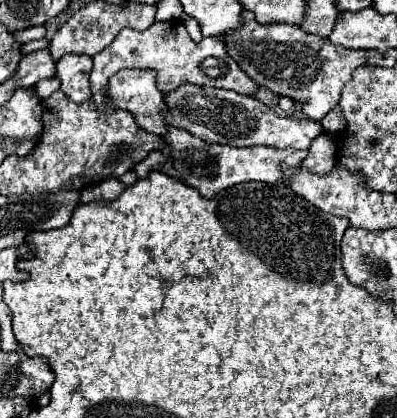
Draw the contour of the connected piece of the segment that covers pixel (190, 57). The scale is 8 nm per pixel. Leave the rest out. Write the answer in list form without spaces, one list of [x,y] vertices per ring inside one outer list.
[[[180,20],[170,22],[154,22],[144,32],[136,32],[132,28],[124,28],[112,42],[112,46],[98,52],[94,58],[94,68],[90,74],[90,88],[92,88],[92,102],[96,104],[98,112],[112,112],[108,108],[108,78],[122,68],[140,68],[140,70],[156,70],[160,78],[160,92],[168,94],[182,84],[196,84],[196,86],[214,86],[234,90],[238,94],[252,96],[258,86],[248,78],[244,70],[232,60],[226,52],[226,46],[220,38],[202,38],[202,42],[194,42],[186,32]]]

